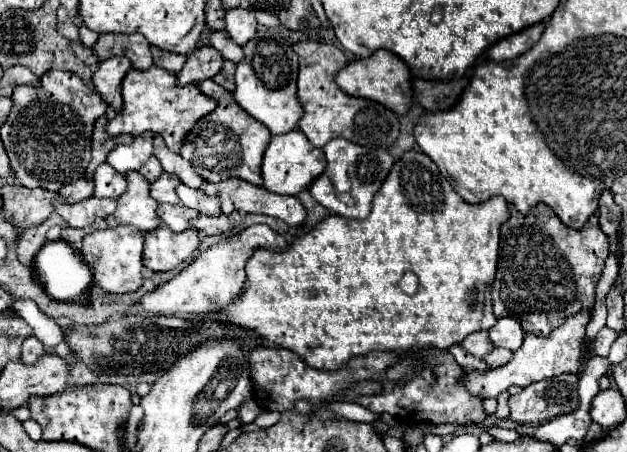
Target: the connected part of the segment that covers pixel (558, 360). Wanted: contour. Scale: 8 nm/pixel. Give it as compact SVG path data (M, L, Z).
M580 312L570 316L560 328L556 328L552 334L548 336L534 336L534 334L526 334L522 348L518 348L512 354L512 360L502 366L502 368L492 368L492 370L462 370L462 386L466 386L466 390L470 390L470 394L478 394L480 398L496 398L498 394L506 392L508 386L516 384L516 386L528 386L532 382L538 380L548 380L556 374L562 372L574 372L578 370L580 364L580 352L582 352L582 338L584 338L584 328L590 320L590 312Z

